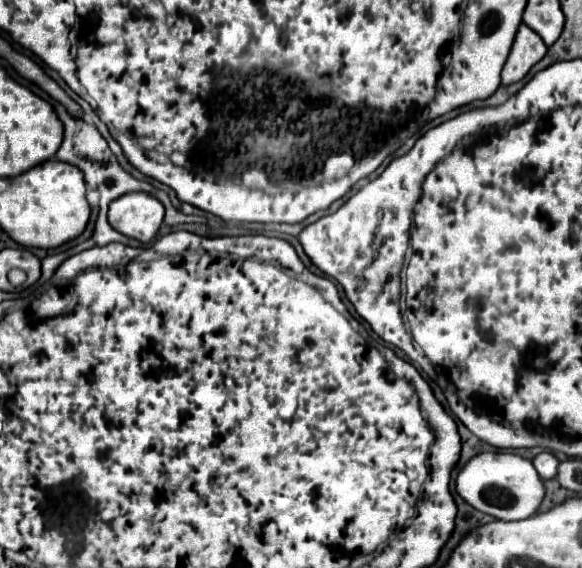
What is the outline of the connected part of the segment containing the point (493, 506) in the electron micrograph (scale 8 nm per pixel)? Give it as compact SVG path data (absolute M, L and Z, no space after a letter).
M482 452L480 456L472 456L466 466L456 476L456 492L476 510L490 514L498 520L524 520L532 514L536 514L542 498L544 498L544 484L532 466L530 460L518 456L518 454L504 454L504 452Z

